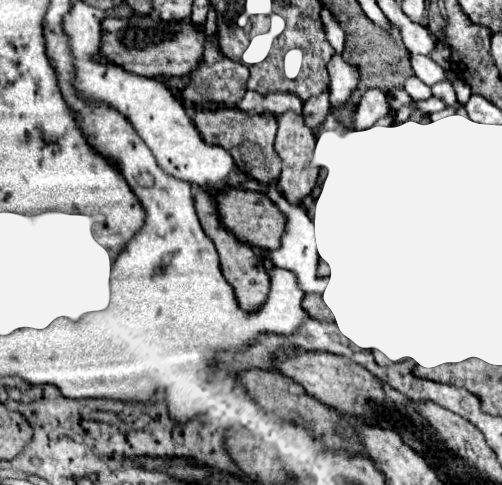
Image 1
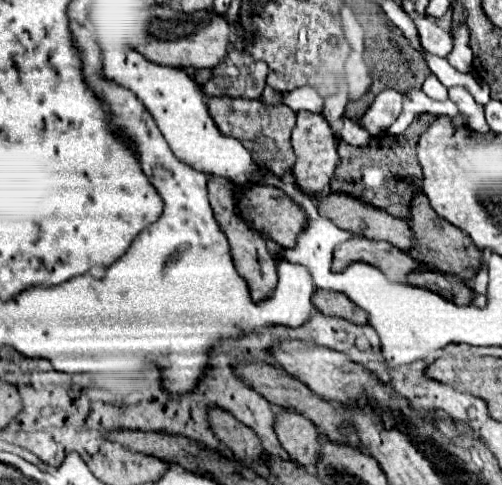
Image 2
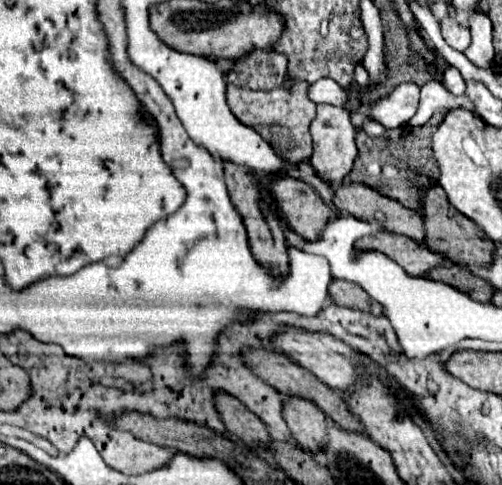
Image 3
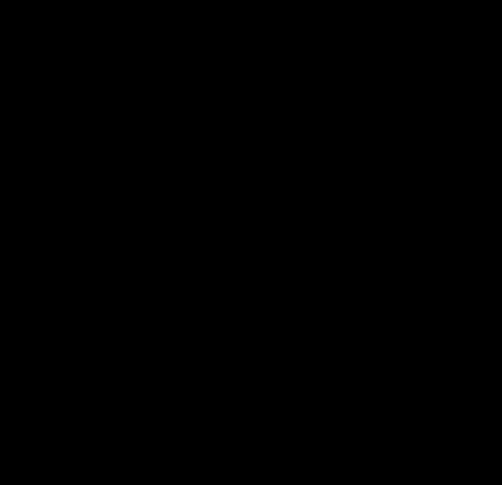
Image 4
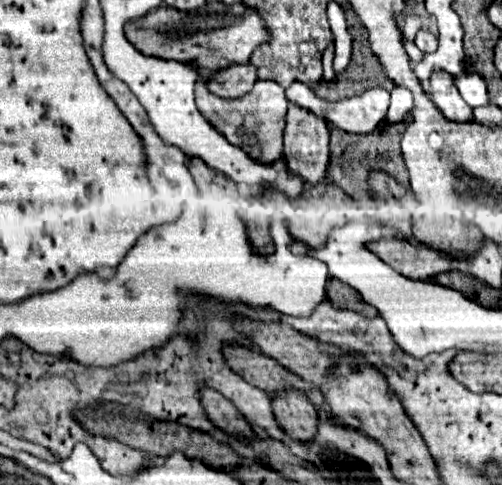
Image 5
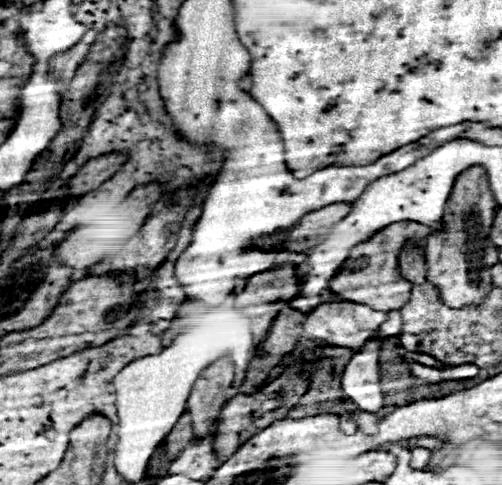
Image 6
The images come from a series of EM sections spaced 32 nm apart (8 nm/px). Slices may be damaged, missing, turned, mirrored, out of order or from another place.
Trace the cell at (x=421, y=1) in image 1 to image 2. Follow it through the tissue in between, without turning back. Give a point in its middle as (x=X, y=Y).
(x=440, y=5)

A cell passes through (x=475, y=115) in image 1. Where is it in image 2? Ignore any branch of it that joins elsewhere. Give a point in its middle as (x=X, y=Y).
(x=500, y=119)

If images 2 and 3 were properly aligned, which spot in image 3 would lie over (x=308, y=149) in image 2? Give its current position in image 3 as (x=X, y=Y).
(x=326, y=142)

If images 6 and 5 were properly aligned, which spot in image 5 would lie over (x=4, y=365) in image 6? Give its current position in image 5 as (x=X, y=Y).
(x=422, y=467)

